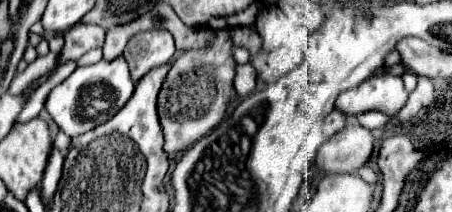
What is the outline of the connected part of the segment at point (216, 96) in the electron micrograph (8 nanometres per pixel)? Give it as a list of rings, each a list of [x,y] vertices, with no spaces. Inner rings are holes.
[[[218,31],[212,47],[200,53],[182,53],[170,67],[158,93],[158,117],[168,155],[180,153],[210,133],[226,115],[228,103],[236,97],[234,91],[233,45],[228,31]]]

